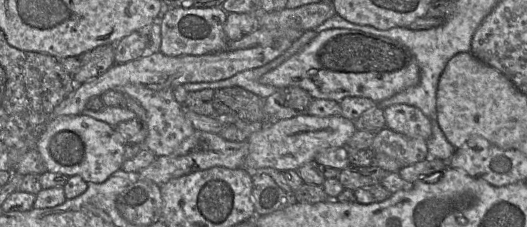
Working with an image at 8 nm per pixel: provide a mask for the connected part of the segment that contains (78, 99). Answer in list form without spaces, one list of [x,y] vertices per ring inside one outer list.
[[[277,40],[266,46],[216,52],[201,56],[166,56],[158,52],[127,63],[114,64],[102,75],[84,82],[73,90],[55,107],[49,116],[49,121],[60,116],[82,115],[91,98],[100,97],[109,90],[115,90],[123,93],[124,96],[130,96],[137,100],[146,111],[145,123],[148,134],[142,148],[149,149],[156,157],[167,156],[195,132],[192,123],[185,117],[183,106],[174,98],[173,90],[175,87],[185,83],[224,80],[239,72],[261,67],[282,55],[291,47],[292,43],[289,40]]]

